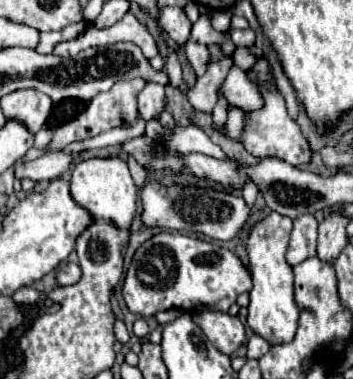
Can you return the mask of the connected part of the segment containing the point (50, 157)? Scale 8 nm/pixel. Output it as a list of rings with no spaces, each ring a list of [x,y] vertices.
[[[62,150],[58,152],[48,152],[44,156],[40,156],[38,160],[32,162],[18,162],[16,164],[16,178],[30,178],[34,182],[38,180],[54,180],[60,178],[66,168],[70,166],[70,162],[74,160],[74,154],[66,154]]]

